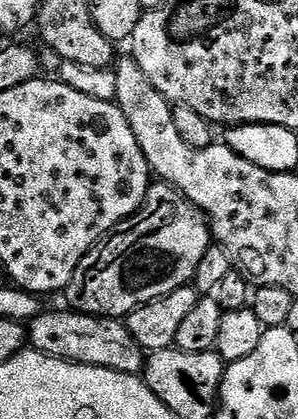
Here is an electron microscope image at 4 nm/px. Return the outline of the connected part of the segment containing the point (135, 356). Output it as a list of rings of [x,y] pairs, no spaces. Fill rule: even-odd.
[[[38,313],[28,323],[28,345],[37,353],[71,361],[77,365],[104,367],[121,373],[141,374],[144,351],[121,320],[112,317],[93,317],[87,313]]]

